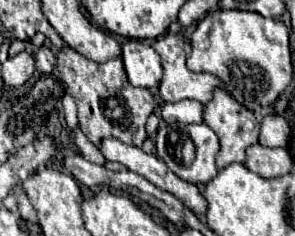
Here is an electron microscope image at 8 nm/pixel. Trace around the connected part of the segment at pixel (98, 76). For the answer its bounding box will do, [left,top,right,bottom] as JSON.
[56,46,154,148]

